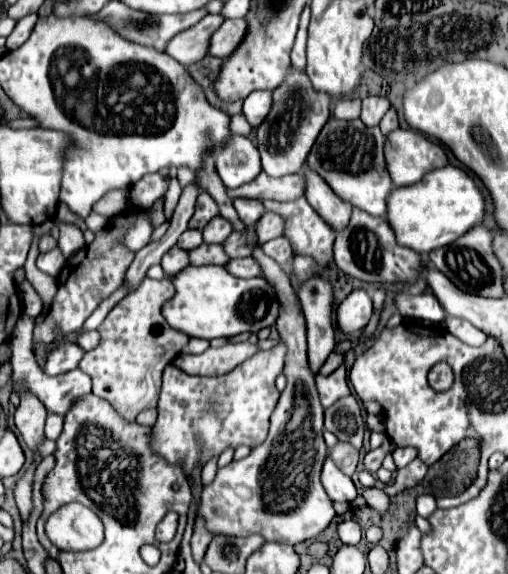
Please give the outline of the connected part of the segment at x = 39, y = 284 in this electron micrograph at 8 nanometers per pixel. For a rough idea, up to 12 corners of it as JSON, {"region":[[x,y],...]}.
{"region":[[26,259],[26,279],[40,293],[44,307],[56,293],[54,277],[38,271],[36,259]]}

